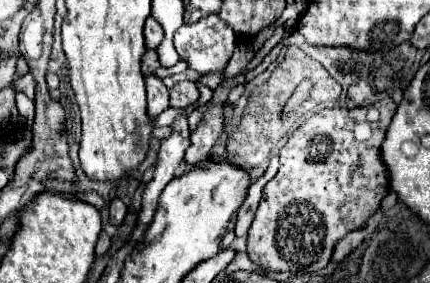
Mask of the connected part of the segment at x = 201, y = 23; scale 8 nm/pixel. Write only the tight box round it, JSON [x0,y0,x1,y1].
[174,16,236,74]

